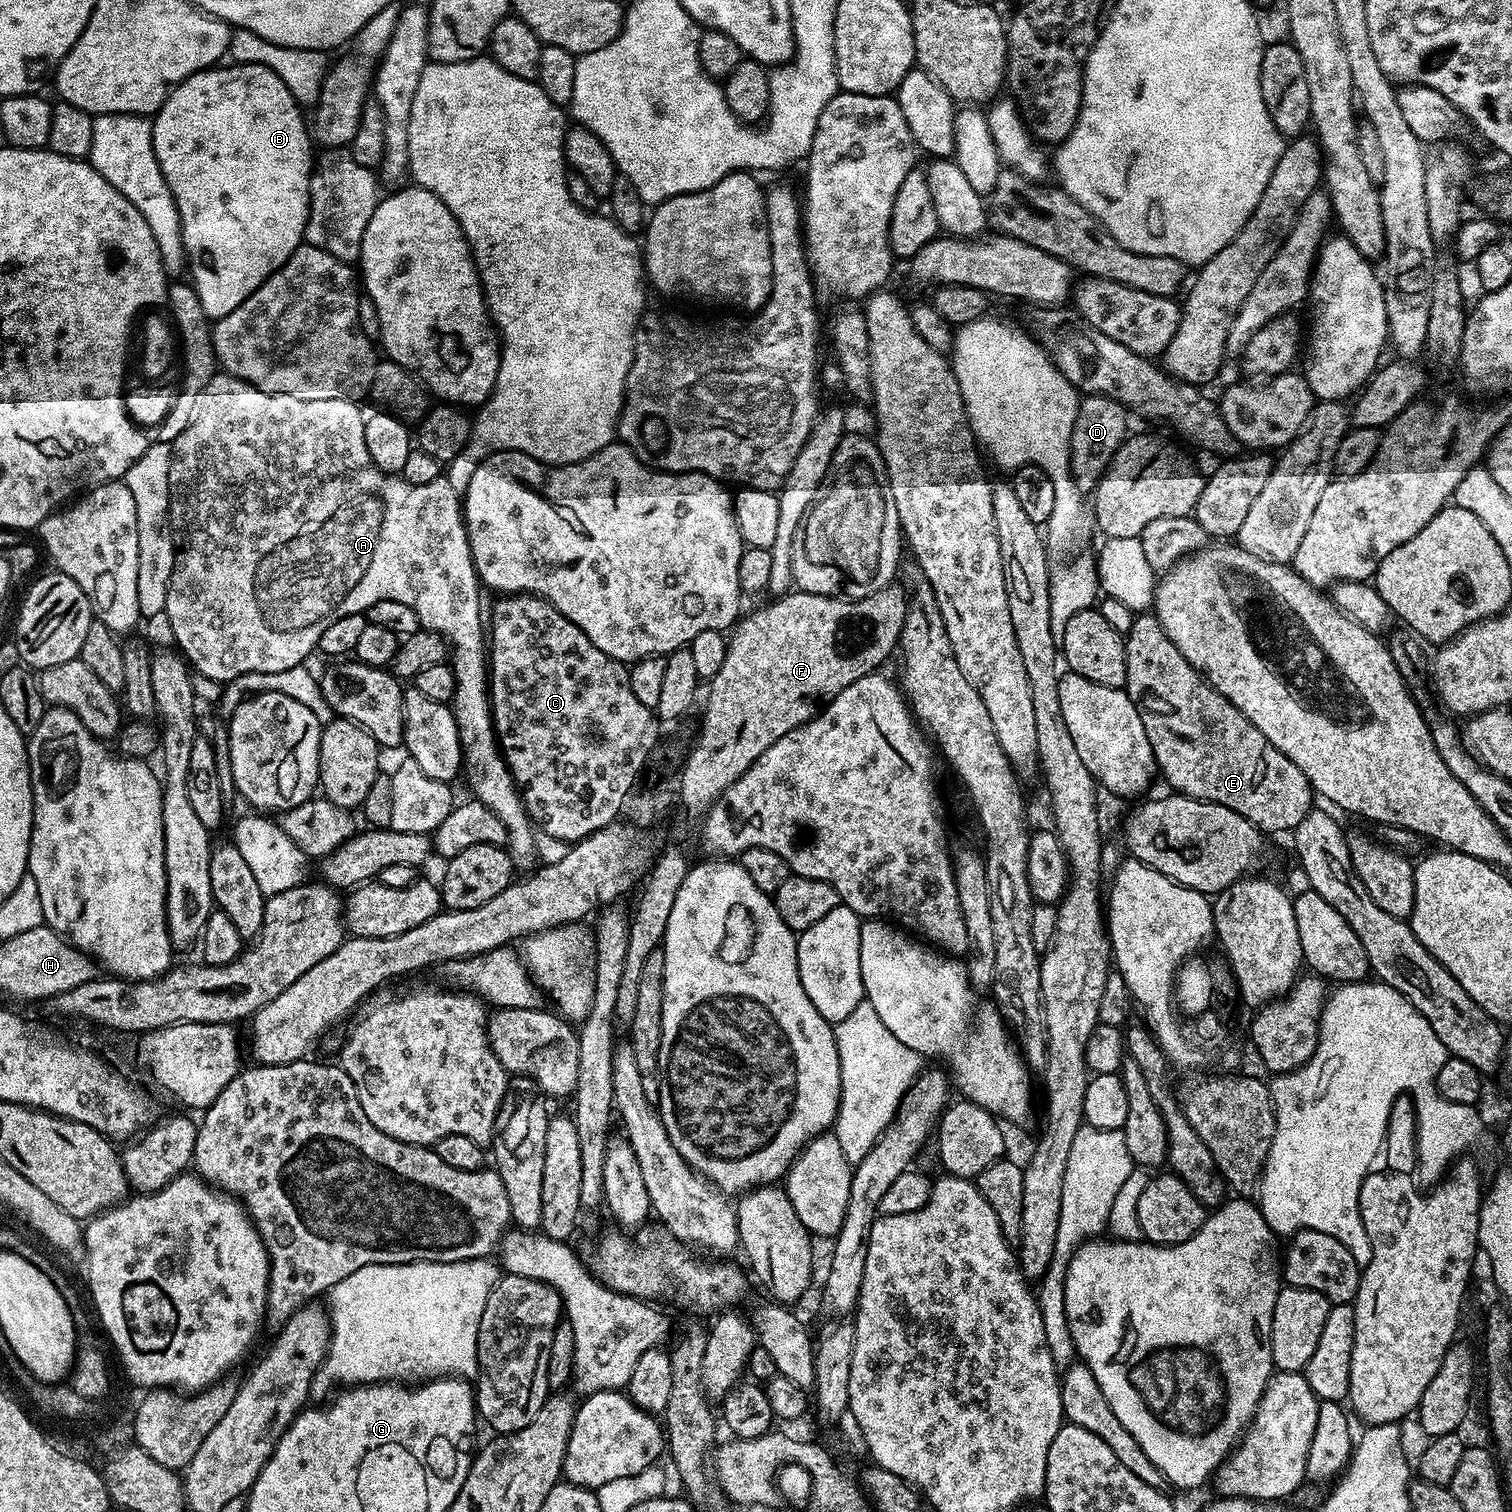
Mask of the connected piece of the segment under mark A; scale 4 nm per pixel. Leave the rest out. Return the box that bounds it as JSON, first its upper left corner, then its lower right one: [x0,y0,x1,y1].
[164,374,537,865]

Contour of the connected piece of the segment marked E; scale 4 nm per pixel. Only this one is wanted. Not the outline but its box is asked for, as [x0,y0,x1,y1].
[1124,614,1314,834]

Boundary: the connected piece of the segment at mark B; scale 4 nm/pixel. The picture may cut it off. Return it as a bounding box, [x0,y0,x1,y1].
[152,63,314,322]

